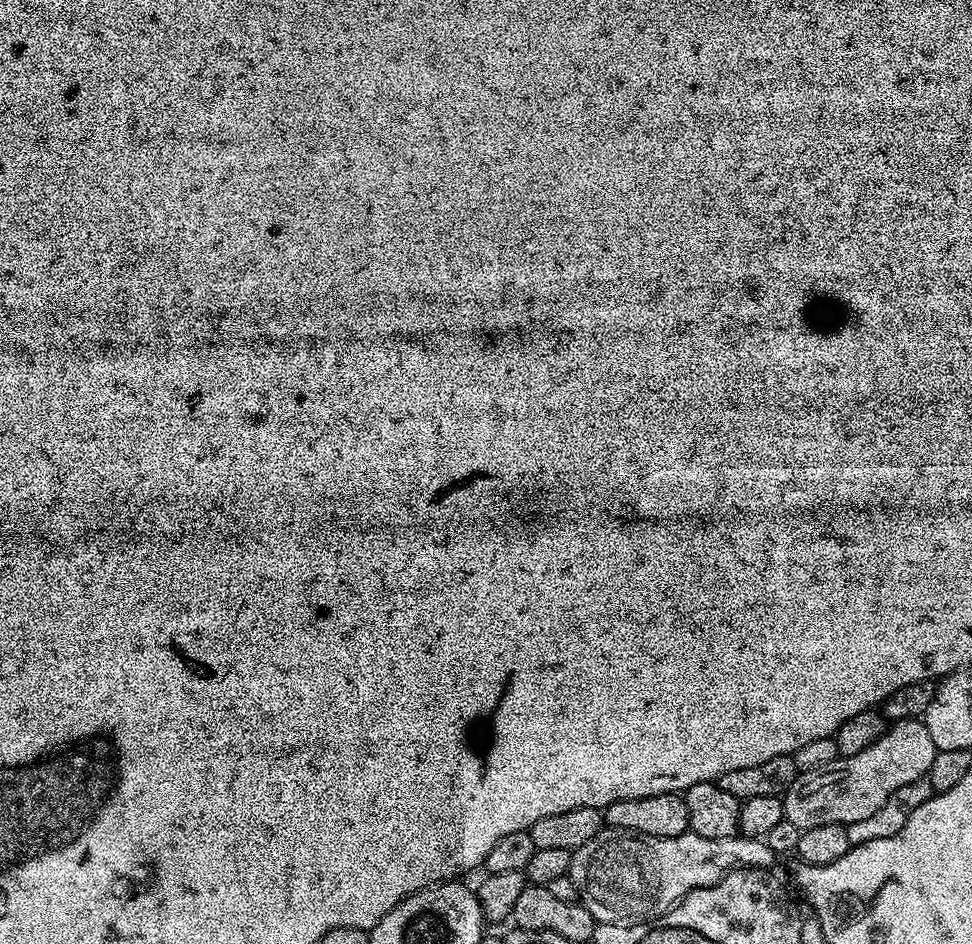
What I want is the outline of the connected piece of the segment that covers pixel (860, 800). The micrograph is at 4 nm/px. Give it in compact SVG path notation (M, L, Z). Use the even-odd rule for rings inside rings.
M923 719L898 720L889 723L884 732L866 750L858 754L840 756L818 770L797 775L790 790L784 793L784 819L794 822L801 830L831 824L849 825L883 806L886 798L901 786L927 777L937 754L934 738L926 730Z

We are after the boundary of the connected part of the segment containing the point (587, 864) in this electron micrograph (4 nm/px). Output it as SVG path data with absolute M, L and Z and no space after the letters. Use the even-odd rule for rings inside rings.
M691 830L680 836L638 836L627 832L595 836L586 846L572 853L568 877L574 882L579 899L587 908L593 921L602 924L631 924L651 922L665 916L685 896L696 888L714 886L729 872L737 868L771 869L778 860L777 853L770 850L767 840L751 840L739 834L730 838L702 838Z

